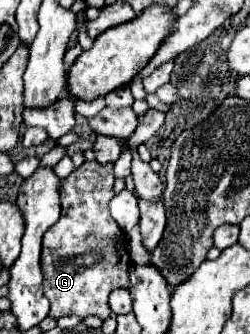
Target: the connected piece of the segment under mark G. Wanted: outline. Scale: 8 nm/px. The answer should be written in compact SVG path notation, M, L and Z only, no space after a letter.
M84 162L80 168L76 168L68 178L62 180L62 214L60 220L44 234L42 242L42 272L44 272L44 294L50 300L50 316L62 318L76 314L80 318L86 316L110 316L108 296L116 288L128 288L130 290L130 256L126 248L126 234L120 230L120 226L112 220L108 204L114 196L114 174L112 164L100 166L98 162Z

